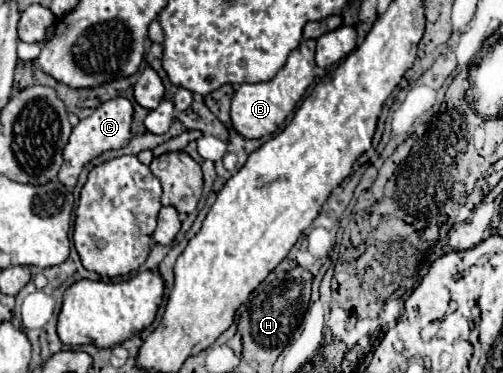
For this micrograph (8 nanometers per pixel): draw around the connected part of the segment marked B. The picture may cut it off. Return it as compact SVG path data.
M315 40L301 42L287 58L287 64L277 72L269 82L259 84L241 84L231 102L231 122L233 128L243 138L261 138L277 130L279 124L285 122L289 112L297 106L297 102L305 96L309 84L313 82L315 68Z

